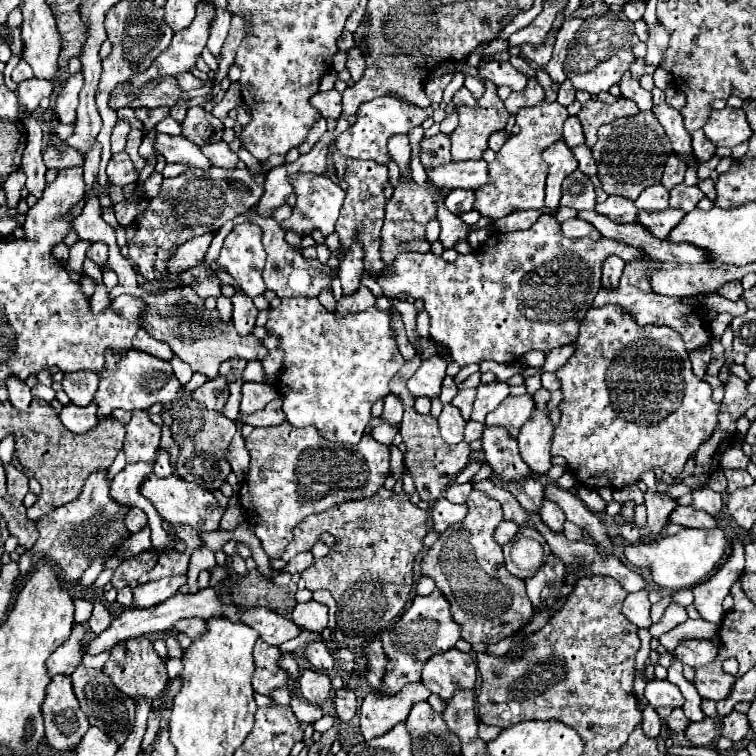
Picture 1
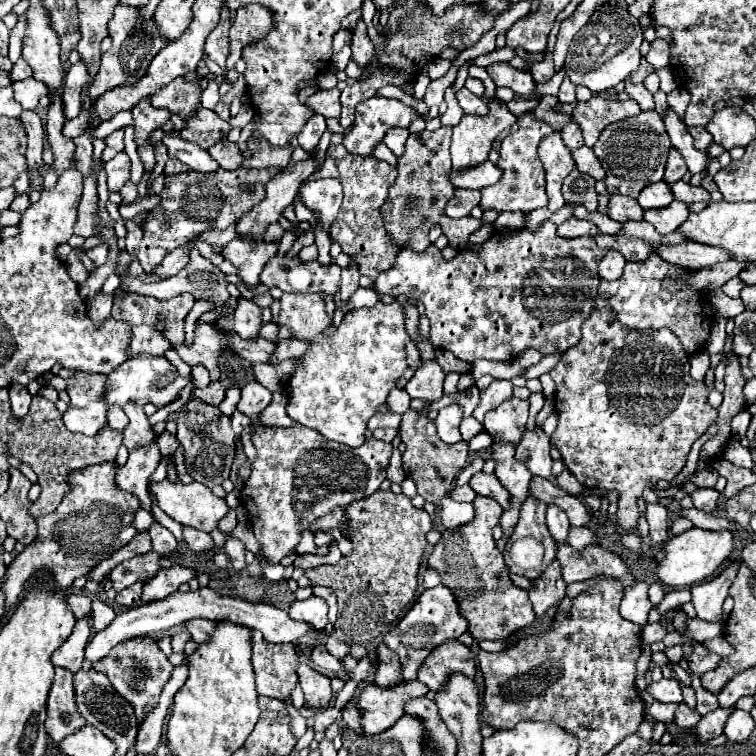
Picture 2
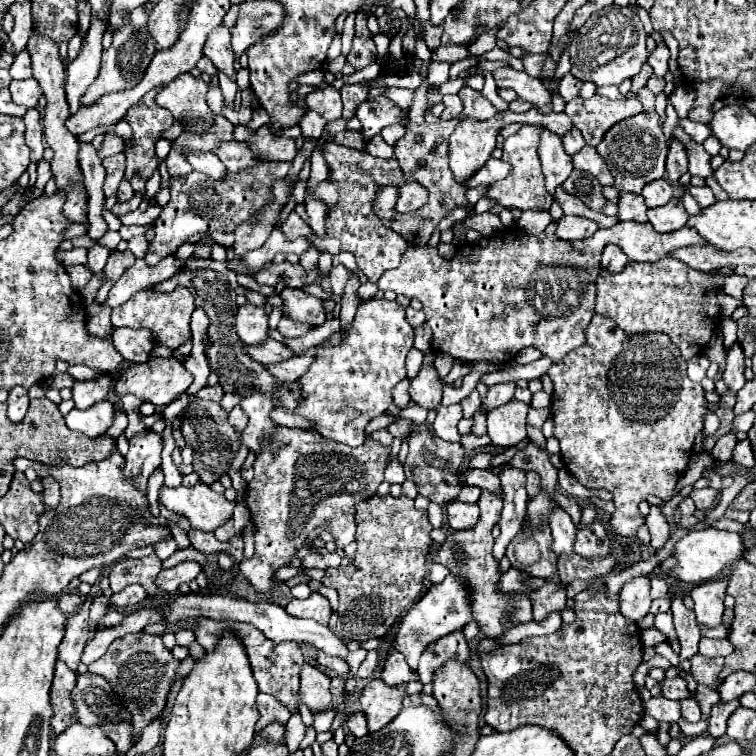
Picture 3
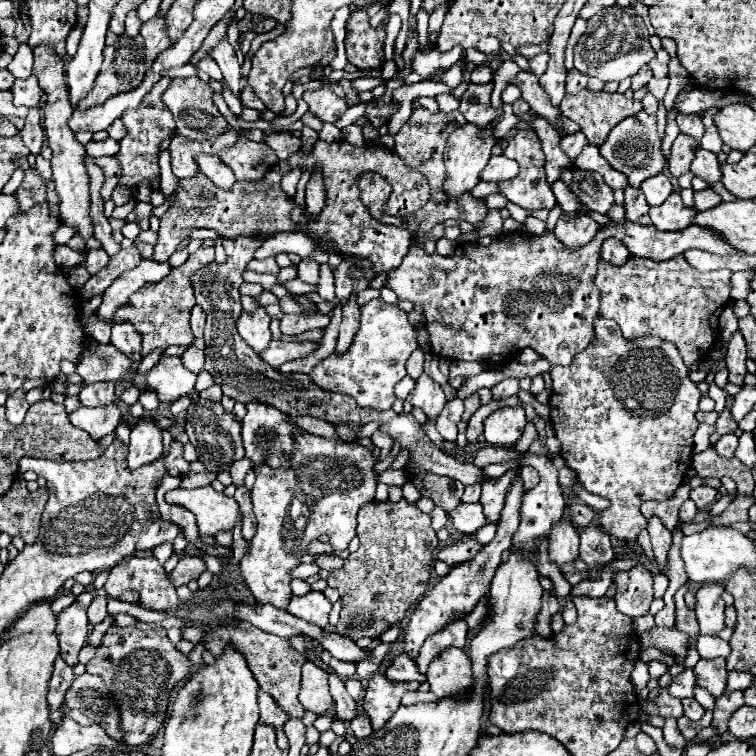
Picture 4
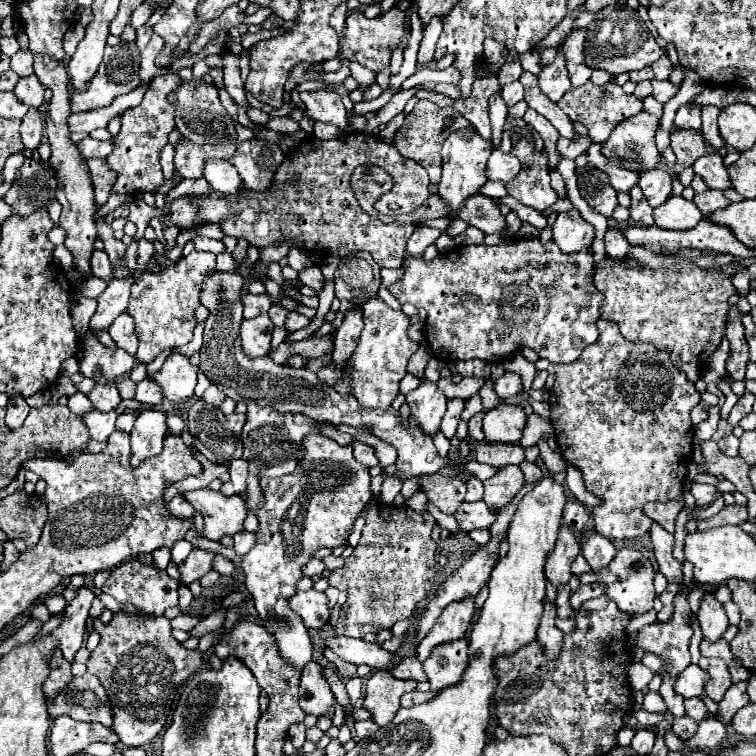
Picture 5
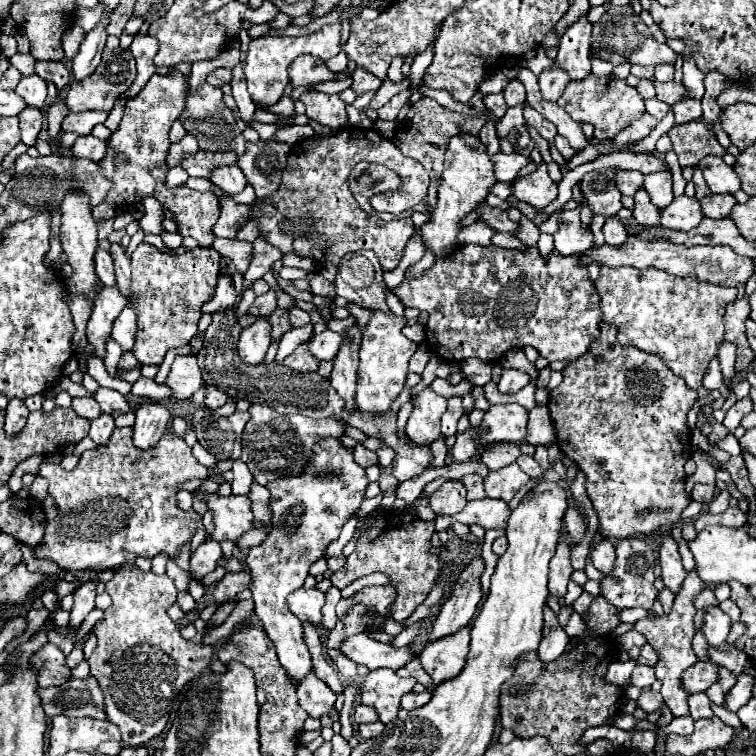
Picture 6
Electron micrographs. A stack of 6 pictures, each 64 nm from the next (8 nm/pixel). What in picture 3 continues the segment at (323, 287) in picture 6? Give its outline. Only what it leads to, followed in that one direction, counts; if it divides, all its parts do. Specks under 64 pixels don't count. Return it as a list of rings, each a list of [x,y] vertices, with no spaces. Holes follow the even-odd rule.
[[[310,246],[304,254],[300,254],[300,264],[304,268],[314,268],[318,264],[318,248]]]

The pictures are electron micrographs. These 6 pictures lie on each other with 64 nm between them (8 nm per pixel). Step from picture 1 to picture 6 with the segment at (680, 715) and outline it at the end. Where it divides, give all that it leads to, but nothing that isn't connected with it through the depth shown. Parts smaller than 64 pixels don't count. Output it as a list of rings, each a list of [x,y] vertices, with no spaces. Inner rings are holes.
[[[704,692],[696,694],[696,696],[688,696],[688,708],[690,708],[690,716],[694,720],[700,720],[700,718],[712,718],[712,710],[710,710],[710,700]]]

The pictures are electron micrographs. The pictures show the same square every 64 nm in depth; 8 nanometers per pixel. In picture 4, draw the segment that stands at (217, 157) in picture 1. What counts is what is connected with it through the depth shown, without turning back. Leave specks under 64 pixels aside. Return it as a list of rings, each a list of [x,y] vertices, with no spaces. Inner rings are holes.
[[[238,138],[238,142],[218,152],[220,160],[232,168],[238,180],[260,180],[276,162],[274,150],[270,150],[264,142],[252,142],[248,138]]]

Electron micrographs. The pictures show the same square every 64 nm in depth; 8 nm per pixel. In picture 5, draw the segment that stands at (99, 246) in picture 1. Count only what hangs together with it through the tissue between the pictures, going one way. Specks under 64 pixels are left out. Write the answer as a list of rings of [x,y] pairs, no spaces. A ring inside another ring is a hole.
[[[94,250],[92,258],[90,258],[90,270],[94,276],[104,278],[104,280],[112,280],[112,264],[108,260],[108,254],[104,250]]]

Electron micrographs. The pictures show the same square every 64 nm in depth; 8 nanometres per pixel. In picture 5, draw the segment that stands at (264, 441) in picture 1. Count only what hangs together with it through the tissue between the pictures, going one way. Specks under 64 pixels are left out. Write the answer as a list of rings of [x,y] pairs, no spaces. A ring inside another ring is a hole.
[[[320,434],[304,436],[302,446],[304,446],[306,454],[300,460],[300,464],[296,466],[296,470],[294,470],[296,474],[288,474],[288,476],[280,476],[280,478],[266,478],[266,476],[260,478],[260,488],[264,494],[264,504],[256,510],[260,528],[254,534],[256,544],[242,558],[242,570],[246,576],[244,586],[252,594],[256,610],[258,612],[276,612],[276,616],[288,616],[288,620],[294,622],[292,628],[268,628],[268,630],[274,632],[280,654],[284,654],[284,658],[300,670],[304,668],[304,664],[308,664],[312,660],[312,644],[310,644],[308,630],[302,624],[300,616],[290,614],[292,610],[288,608],[288,600],[292,598],[292,594],[296,594],[296,582],[302,578],[302,566],[308,560],[312,560],[312,556],[318,548],[344,546],[348,542],[348,536],[352,534],[356,516],[372,500],[372,490],[370,490],[372,478],[368,474],[368,468],[364,464],[356,462],[356,458],[352,454],[352,446],[340,446],[334,440],[320,436]]]

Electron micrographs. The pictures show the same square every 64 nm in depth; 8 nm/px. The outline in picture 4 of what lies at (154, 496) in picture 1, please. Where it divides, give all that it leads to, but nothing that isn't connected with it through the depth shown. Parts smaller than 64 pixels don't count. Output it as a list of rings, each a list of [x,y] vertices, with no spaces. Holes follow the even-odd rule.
[[[202,486],[194,490],[176,488],[166,492],[164,498],[168,504],[178,504],[190,510],[196,516],[196,526],[200,534],[208,536],[214,536],[220,530],[232,530],[240,516],[238,502],[224,496],[222,492],[216,492],[212,486]]]

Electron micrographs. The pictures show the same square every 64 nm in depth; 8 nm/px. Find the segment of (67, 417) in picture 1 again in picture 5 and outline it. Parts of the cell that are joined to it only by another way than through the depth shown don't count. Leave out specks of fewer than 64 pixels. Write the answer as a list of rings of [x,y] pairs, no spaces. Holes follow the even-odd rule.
[[[90,410],[80,416],[84,426],[90,430],[92,440],[108,440],[108,436],[114,432],[114,422],[118,418],[116,410],[110,412],[100,412],[100,410]]]

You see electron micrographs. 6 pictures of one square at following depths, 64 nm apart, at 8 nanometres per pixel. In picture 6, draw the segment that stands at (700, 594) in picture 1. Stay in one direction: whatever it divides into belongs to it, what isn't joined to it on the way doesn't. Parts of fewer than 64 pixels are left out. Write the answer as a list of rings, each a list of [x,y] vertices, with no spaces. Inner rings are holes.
[[[710,606],[704,610],[702,632],[704,632],[710,646],[726,644],[726,636],[730,632],[730,626],[732,626],[732,622],[728,620],[728,616],[718,606]]]

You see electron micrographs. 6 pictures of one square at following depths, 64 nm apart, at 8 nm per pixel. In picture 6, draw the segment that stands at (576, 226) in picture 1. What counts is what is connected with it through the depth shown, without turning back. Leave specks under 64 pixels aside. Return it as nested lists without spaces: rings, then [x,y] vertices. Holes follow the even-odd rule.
[[[578,208],[558,212],[558,230],[554,232],[554,246],[564,256],[576,252],[588,252],[594,246],[592,232],[582,226]]]

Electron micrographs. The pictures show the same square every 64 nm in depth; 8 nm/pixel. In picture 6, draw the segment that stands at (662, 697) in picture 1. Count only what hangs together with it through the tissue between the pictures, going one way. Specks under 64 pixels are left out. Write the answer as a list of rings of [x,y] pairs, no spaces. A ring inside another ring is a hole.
[[[698,660],[696,664],[692,664],[684,676],[682,676],[682,688],[688,694],[696,694],[696,692],[704,692],[706,688],[710,688],[716,682],[716,664],[714,662],[702,662]]]

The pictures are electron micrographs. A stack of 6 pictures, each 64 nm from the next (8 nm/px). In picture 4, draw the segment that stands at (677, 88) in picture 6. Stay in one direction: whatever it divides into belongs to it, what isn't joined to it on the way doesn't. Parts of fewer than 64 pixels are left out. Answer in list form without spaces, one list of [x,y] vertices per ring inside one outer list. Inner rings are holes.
[[[652,78],[650,82],[648,82],[648,90],[658,98],[658,100],[662,100],[664,98],[664,94],[666,94],[666,90],[668,90],[668,78]]]

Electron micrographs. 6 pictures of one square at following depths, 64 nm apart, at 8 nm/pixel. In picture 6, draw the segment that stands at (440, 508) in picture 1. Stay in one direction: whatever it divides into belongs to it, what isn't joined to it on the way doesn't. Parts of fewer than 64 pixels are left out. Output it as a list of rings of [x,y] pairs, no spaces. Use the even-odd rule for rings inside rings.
[[[484,498],[484,500],[468,502],[464,506],[464,510],[458,512],[456,516],[438,516],[435,519],[435,524],[437,525],[437,532],[446,530],[454,522],[462,522],[466,526],[478,524],[484,530],[490,530],[490,528],[506,526],[508,516],[510,516],[510,510],[508,510],[506,502]]]

